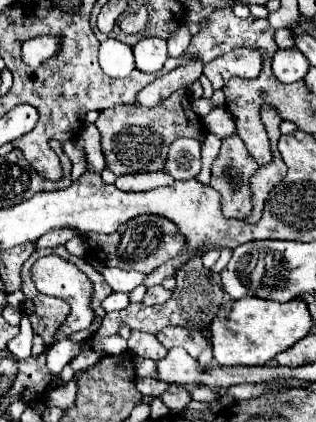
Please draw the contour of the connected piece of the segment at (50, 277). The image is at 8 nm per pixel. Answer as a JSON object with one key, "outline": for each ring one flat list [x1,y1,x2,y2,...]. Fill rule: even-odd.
{"outline":[[44,256,40,258,34,268,32,268,32,280,36,284,36,288,42,292,42,294,48,294,48,296,54,296,66,300,70,304,70,316,66,318,66,322,60,326,56,338,68,338,72,332,78,332,78,330,84,330,84,326,90,326,92,320,94,320,94,310,90,306,90,298,92,298,92,292,94,292,94,286,90,284,88,276,84,272,80,272,72,262,60,258,60,256]]}

